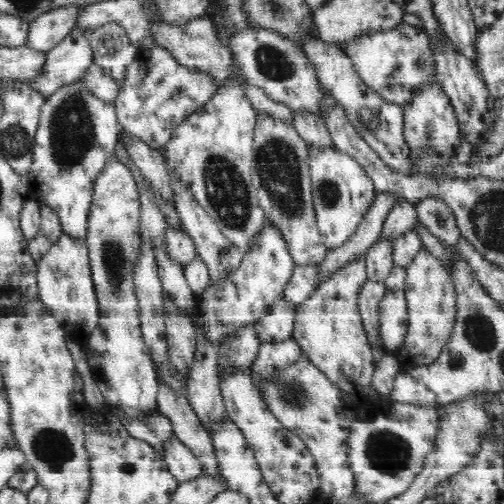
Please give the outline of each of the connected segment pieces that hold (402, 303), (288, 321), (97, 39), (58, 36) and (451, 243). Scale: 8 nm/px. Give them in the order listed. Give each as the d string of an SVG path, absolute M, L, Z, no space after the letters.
M404 289L388 291L378 302L380 326L376 332L382 337L385 348L398 349L404 344L408 330L408 305Z
M275 299L268 312L255 323L260 344L264 342L282 342L293 336L296 307L290 306L284 299Z
M116 23L104 24L87 35L94 62L99 64L121 87L127 77L127 68L134 62L137 48Z
M69 4L38 16L30 22L26 45L34 50L48 52L74 29L78 14L84 8L85 5Z
M424 199L415 203L418 223L428 229L441 243L448 247L458 247L461 231L458 229L452 210L440 199Z

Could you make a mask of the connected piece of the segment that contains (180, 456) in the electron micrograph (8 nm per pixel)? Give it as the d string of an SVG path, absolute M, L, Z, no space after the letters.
M172 434L171 442L166 445L166 455L163 459L179 484L195 482L203 472L201 462L175 434Z

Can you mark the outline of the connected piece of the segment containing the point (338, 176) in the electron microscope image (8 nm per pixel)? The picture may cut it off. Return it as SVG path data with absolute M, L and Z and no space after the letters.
M309 147L310 186L316 212L317 226L324 244L330 251L343 247L363 223L377 195L372 179L356 160L336 150L318 151Z

